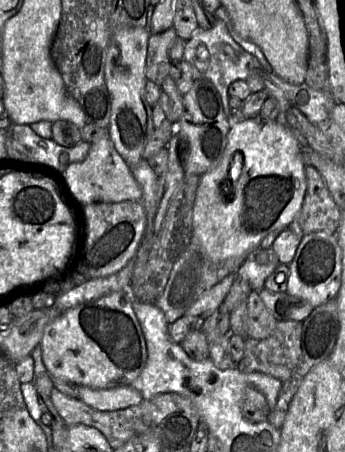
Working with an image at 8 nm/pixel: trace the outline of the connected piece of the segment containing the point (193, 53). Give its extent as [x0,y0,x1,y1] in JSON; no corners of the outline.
[183,18,265,116]

